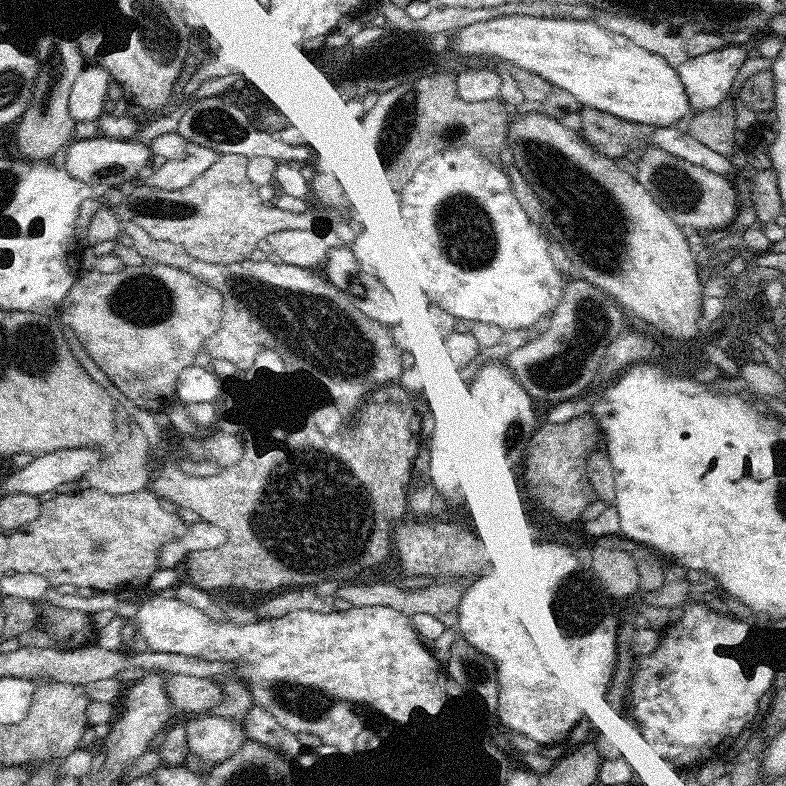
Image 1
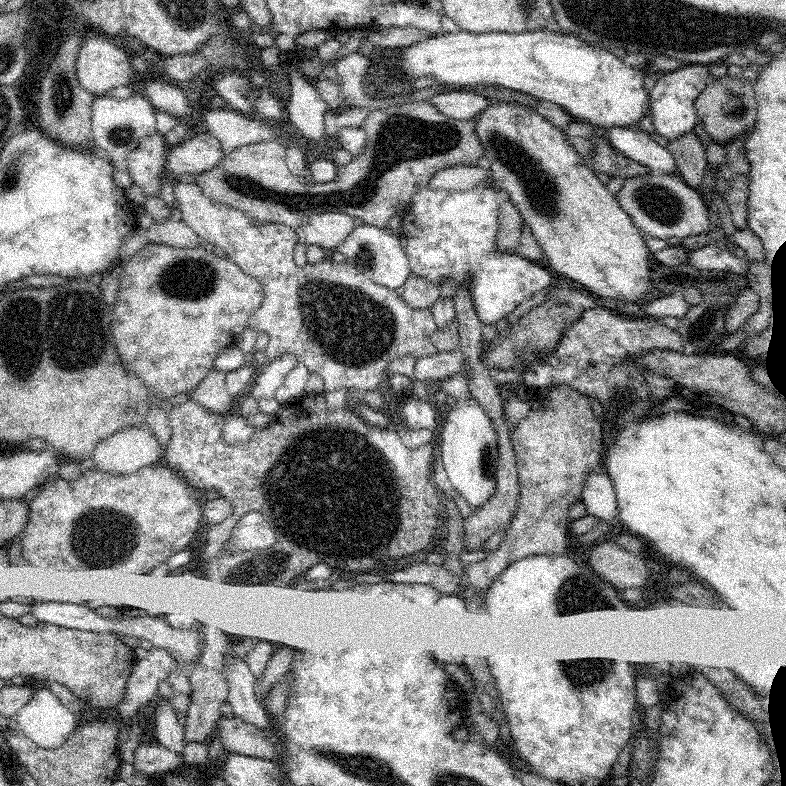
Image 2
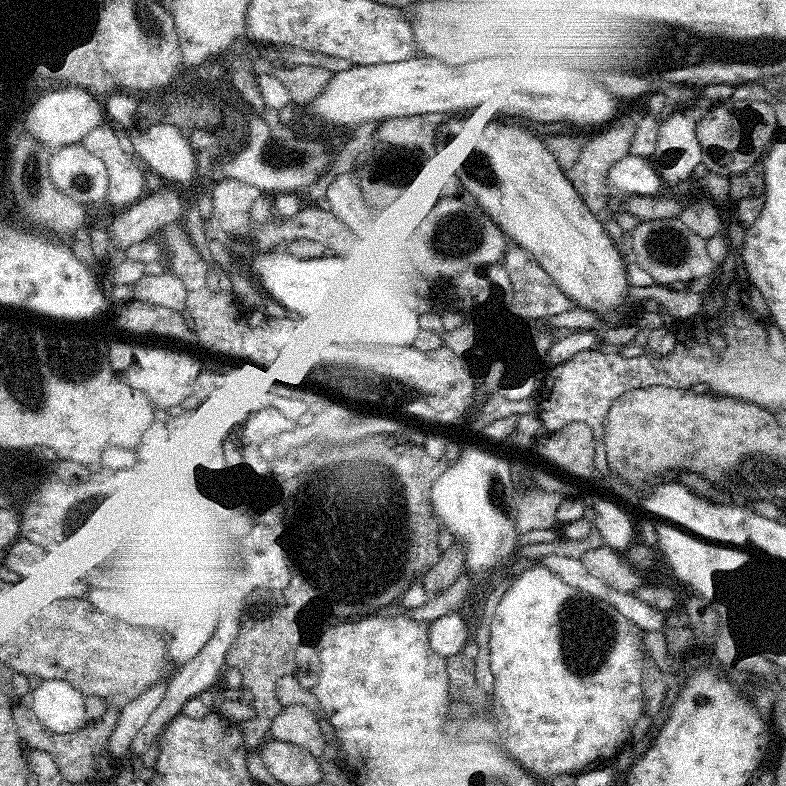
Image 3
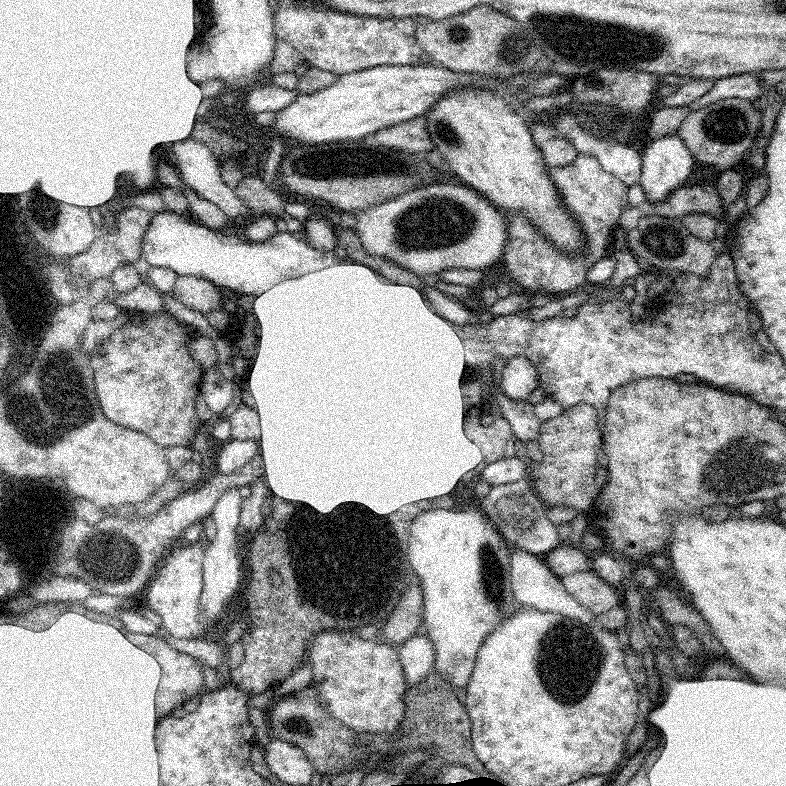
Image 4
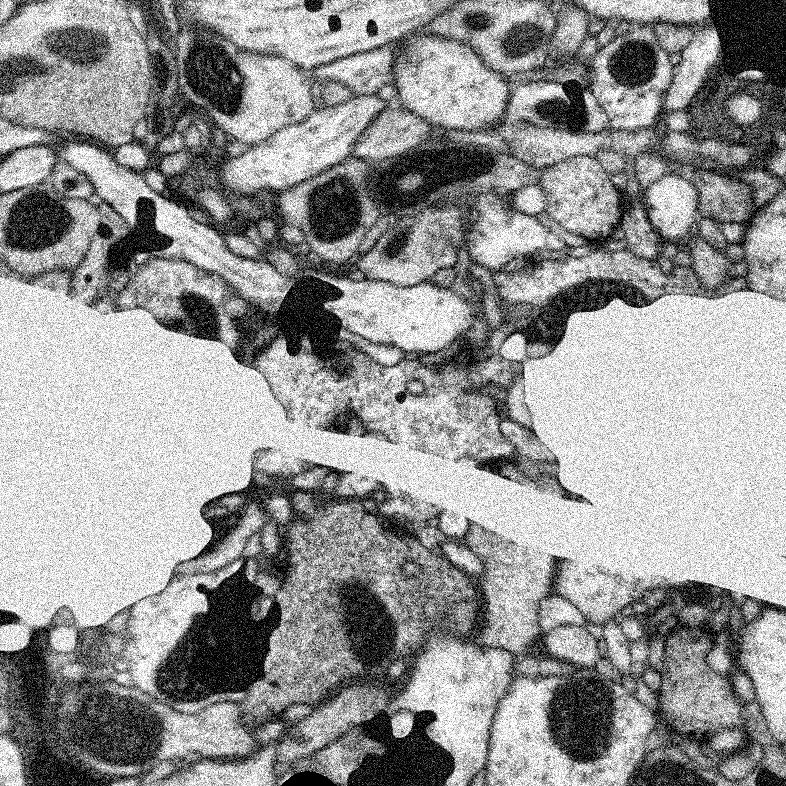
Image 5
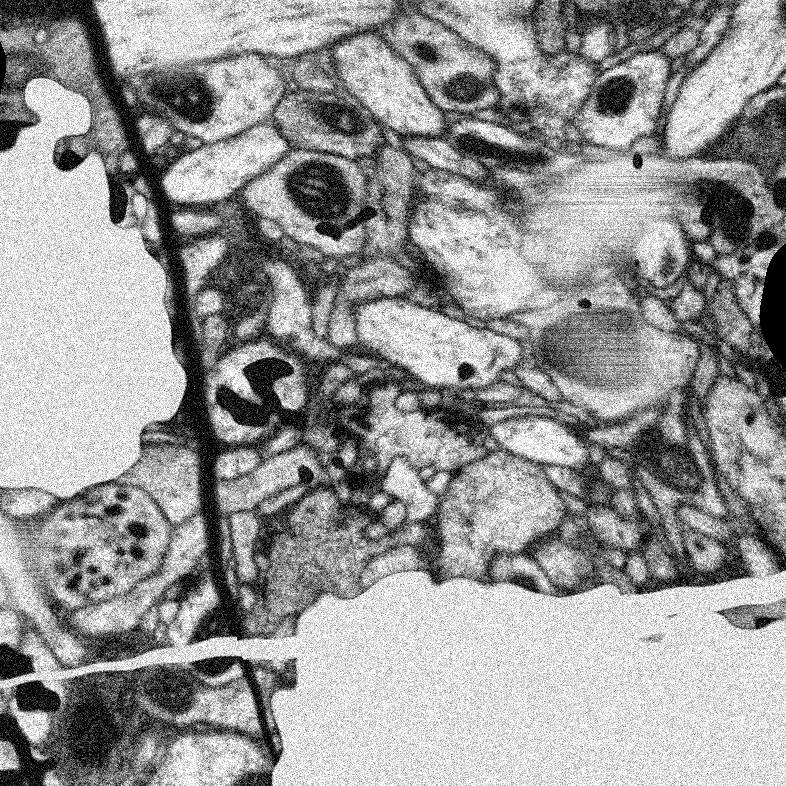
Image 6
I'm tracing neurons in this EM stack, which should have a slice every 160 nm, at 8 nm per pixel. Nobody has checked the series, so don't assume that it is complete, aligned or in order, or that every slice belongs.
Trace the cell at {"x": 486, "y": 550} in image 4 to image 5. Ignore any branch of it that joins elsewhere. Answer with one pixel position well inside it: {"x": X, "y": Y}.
{"x": 453, "y": 692}

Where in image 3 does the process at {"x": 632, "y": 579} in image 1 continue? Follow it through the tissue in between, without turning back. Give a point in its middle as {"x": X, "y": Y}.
{"x": 606, "y": 564}

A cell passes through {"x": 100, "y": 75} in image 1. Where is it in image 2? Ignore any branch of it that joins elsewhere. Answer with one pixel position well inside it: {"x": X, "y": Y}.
{"x": 101, "y": 66}

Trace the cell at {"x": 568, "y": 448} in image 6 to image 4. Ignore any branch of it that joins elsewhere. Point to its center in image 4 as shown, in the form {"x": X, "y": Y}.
{"x": 520, "y": 379}

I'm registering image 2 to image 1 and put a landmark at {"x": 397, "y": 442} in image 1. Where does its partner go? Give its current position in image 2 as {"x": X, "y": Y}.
{"x": 410, "y": 396}

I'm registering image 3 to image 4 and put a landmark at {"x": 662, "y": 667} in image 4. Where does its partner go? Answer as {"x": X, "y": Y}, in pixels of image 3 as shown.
{"x": 675, "y": 660}

